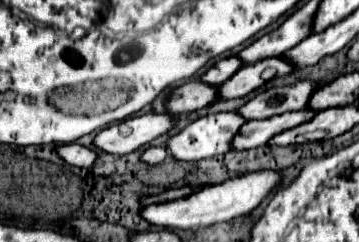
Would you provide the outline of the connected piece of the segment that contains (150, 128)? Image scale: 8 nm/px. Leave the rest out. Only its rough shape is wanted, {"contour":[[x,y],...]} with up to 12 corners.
{"contour":[[149,112],[103,128],[95,148],[131,154],[177,126],[171,112]]}

